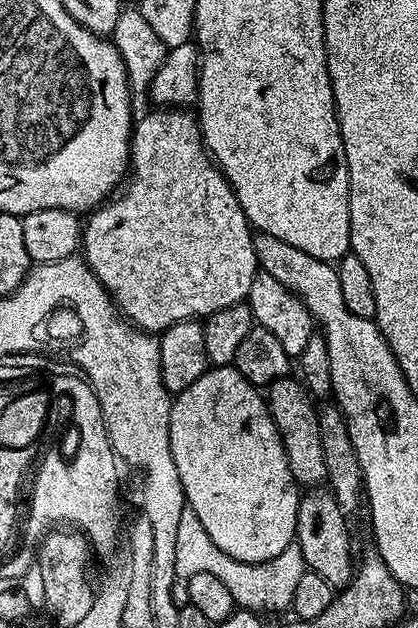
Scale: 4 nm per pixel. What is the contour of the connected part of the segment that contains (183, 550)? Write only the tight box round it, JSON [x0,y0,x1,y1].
[176,509,307,610]

